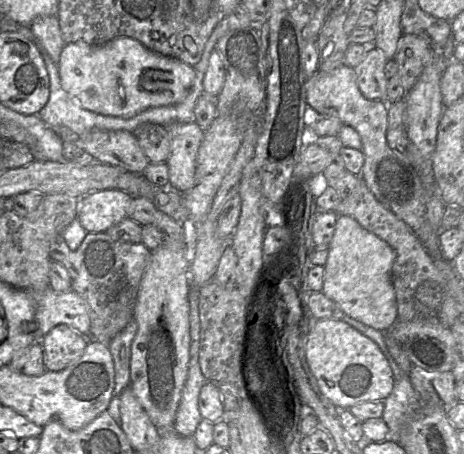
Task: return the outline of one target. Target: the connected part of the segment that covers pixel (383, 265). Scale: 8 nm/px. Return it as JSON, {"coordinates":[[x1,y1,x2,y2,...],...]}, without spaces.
{"coordinates":[[338,215,324,265,322,292,348,316,376,330,388,331,398,320,392,283,392,266,396,257,384,240,364,229,354,218]]}

